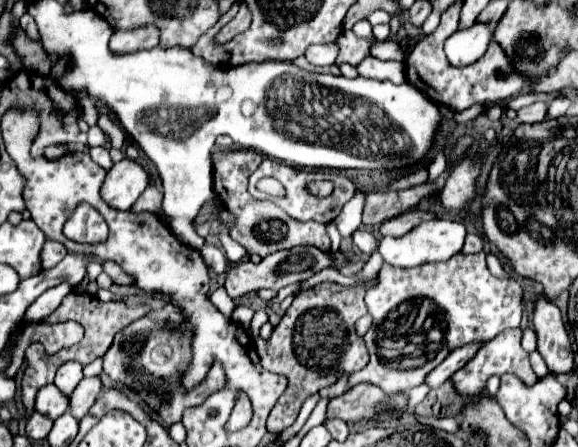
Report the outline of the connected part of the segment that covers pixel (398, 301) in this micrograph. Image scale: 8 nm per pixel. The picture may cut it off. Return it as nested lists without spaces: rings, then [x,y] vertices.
[[[454,254],[446,262],[422,264],[416,268],[396,268],[390,264],[382,264],[380,282],[372,290],[366,292],[366,306],[374,318],[372,328],[366,332],[364,340],[370,352],[370,364],[352,374],[348,384],[354,386],[358,382],[372,382],[386,392],[402,392],[414,386],[420,386],[426,376],[458,346],[468,342],[488,342],[500,332],[508,328],[518,328],[522,320],[522,284],[514,278],[496,278],[486,268],[486,254]]]

